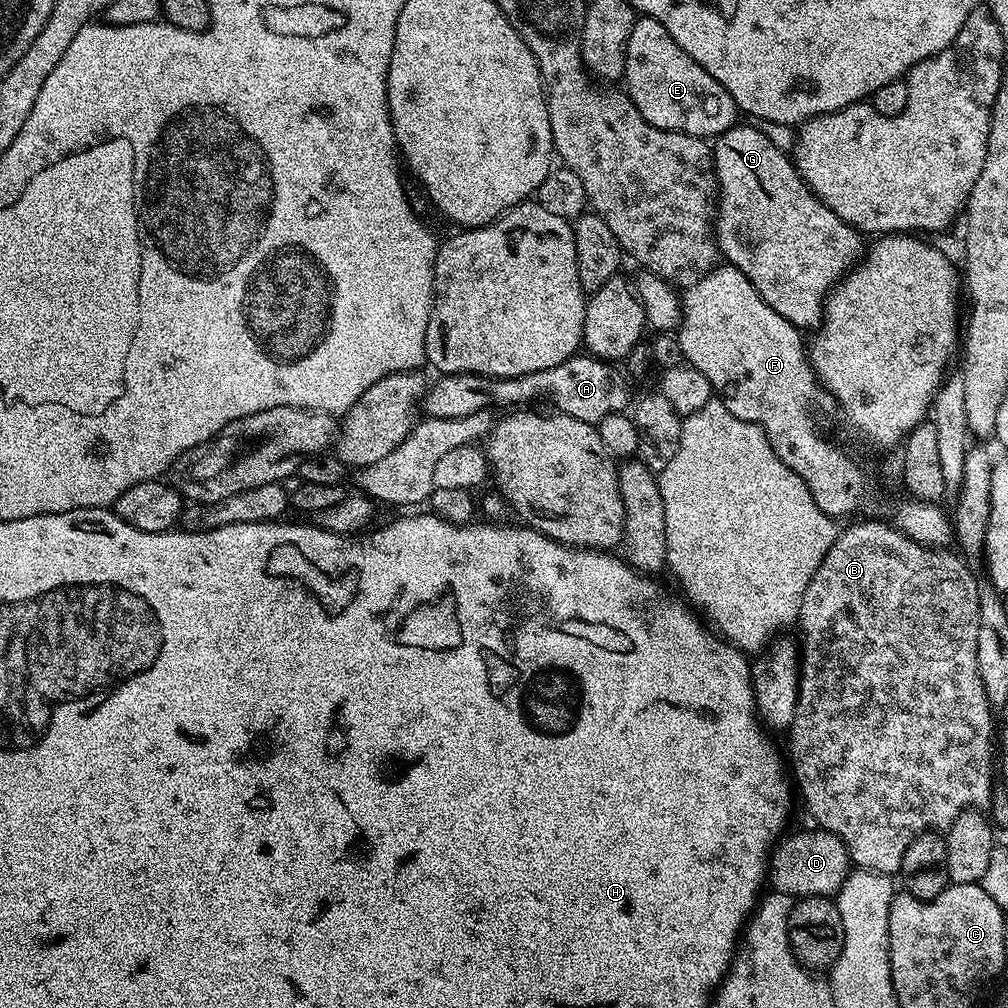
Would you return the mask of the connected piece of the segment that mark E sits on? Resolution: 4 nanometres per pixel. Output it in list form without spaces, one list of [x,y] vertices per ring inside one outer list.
[[[641,15],[626,46],[623,83],[628,83],[626,94],[634,106],[654,126],[667,132],[681,132],[687,136],[715,138],[732,127],[738,120],[734,98],[722,87],[653,16]]]

